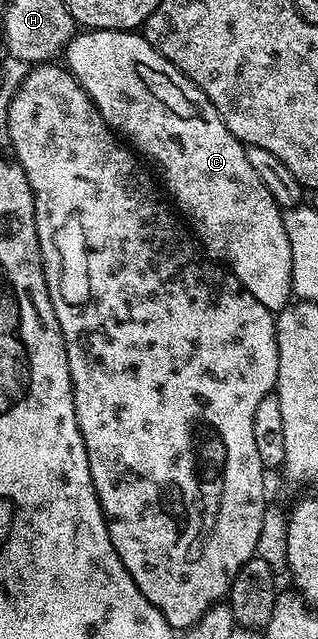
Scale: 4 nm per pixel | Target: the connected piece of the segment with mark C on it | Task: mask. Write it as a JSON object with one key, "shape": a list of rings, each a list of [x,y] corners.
{"shape":[[[137,30],[78,31],[72,42],[65,47],[63,64],[83,86],[114,133],[124,137],[146,161],[154,160],[157,163],[157,168],[165,179],[167,192],[169,187],[171,200],[173,195],[172,203],[191,225],[204,251],[227,266],[233,276],[239,278],[242,286],[256,300],[263,302],[263,306],[267,306],[269,312],[276,314],[290,303],[293,296],[291,242],[287,242],[283,210],[275,202],[275,198],[271,198],[271,190],[263,186],[263,178],[255,174],[251,162],[247,162],[246,145],[237,140],[231,130],[227,130],[223,118],[218,114],[216,106],[209,101],[207,94],[203,94],[203,90],[199,90],[199,86],[195,86],[195,82],[184,76],[170,60],[163,58],[163,54],[159,54],[159,50],[155,50],[151,42],[147,42]]]}

